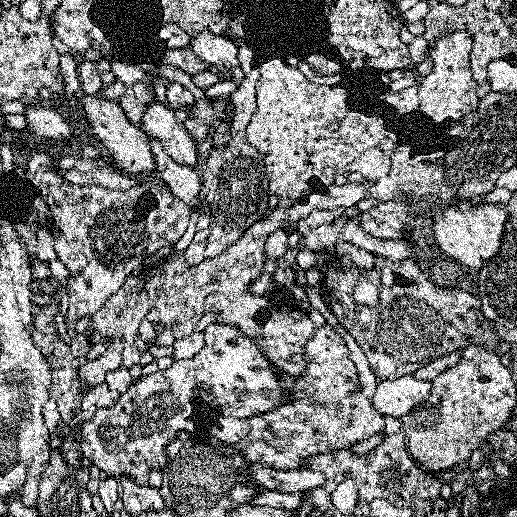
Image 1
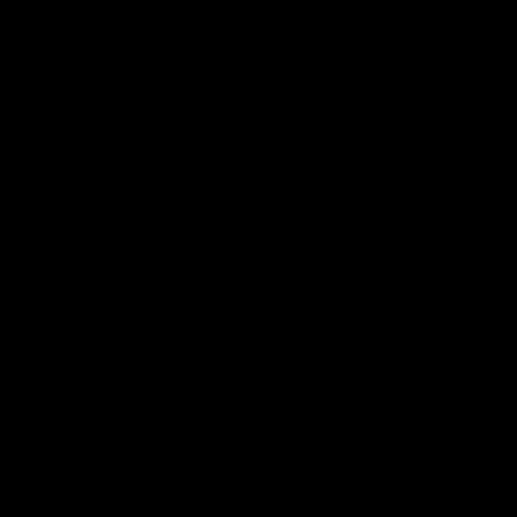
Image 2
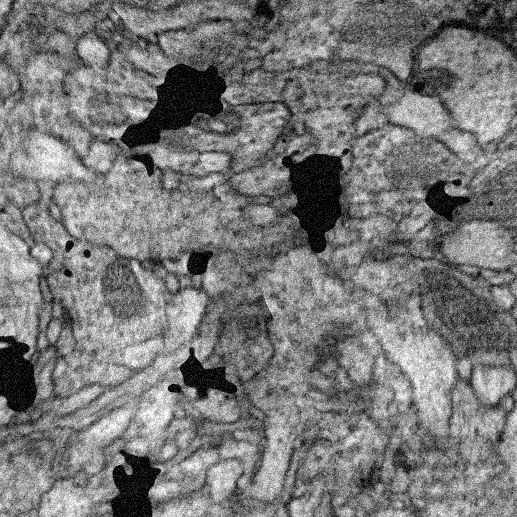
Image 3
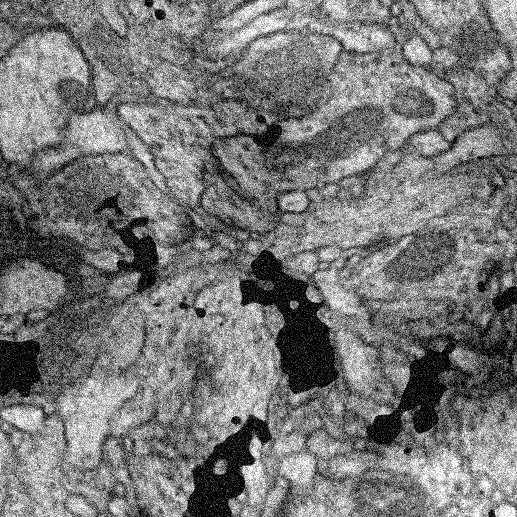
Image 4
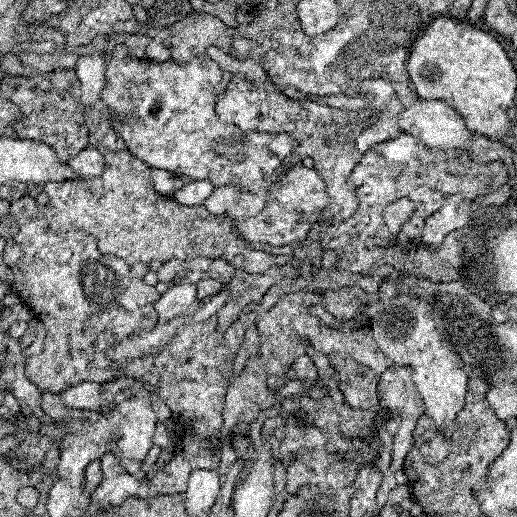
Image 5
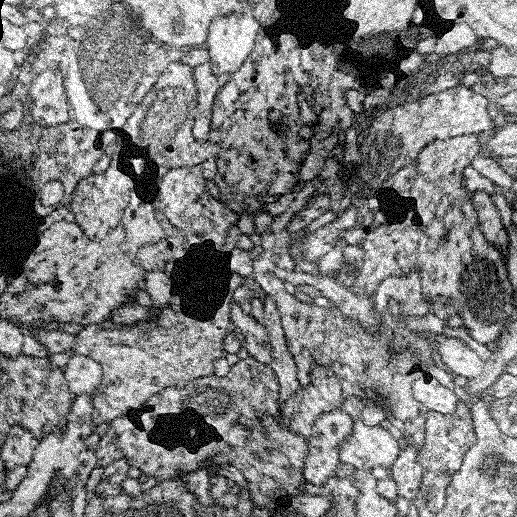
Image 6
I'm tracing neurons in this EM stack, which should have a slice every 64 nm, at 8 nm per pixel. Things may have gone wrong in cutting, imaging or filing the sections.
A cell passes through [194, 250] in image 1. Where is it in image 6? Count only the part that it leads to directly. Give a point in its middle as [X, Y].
[233, 343]

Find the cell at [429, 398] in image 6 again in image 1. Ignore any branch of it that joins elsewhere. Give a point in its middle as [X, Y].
[217, 51]

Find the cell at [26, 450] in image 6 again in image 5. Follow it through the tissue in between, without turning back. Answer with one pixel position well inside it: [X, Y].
[0, 112]

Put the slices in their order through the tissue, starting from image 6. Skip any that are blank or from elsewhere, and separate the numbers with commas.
6, 5, 3, 4, 1

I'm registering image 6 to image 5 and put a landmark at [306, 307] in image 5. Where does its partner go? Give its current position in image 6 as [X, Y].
[306, 234]

